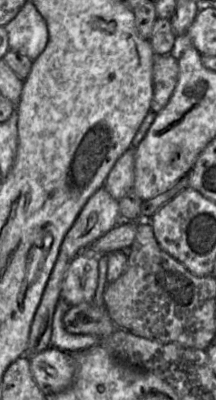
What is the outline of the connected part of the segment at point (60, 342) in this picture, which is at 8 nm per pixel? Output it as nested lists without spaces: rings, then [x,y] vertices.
[[[60,298],[53,316],[51,347],[72,355],[77,351],[100,344],[102,338],[92,335],[70,334],[65,330],[63,317],[69,308],[69,305]]]

